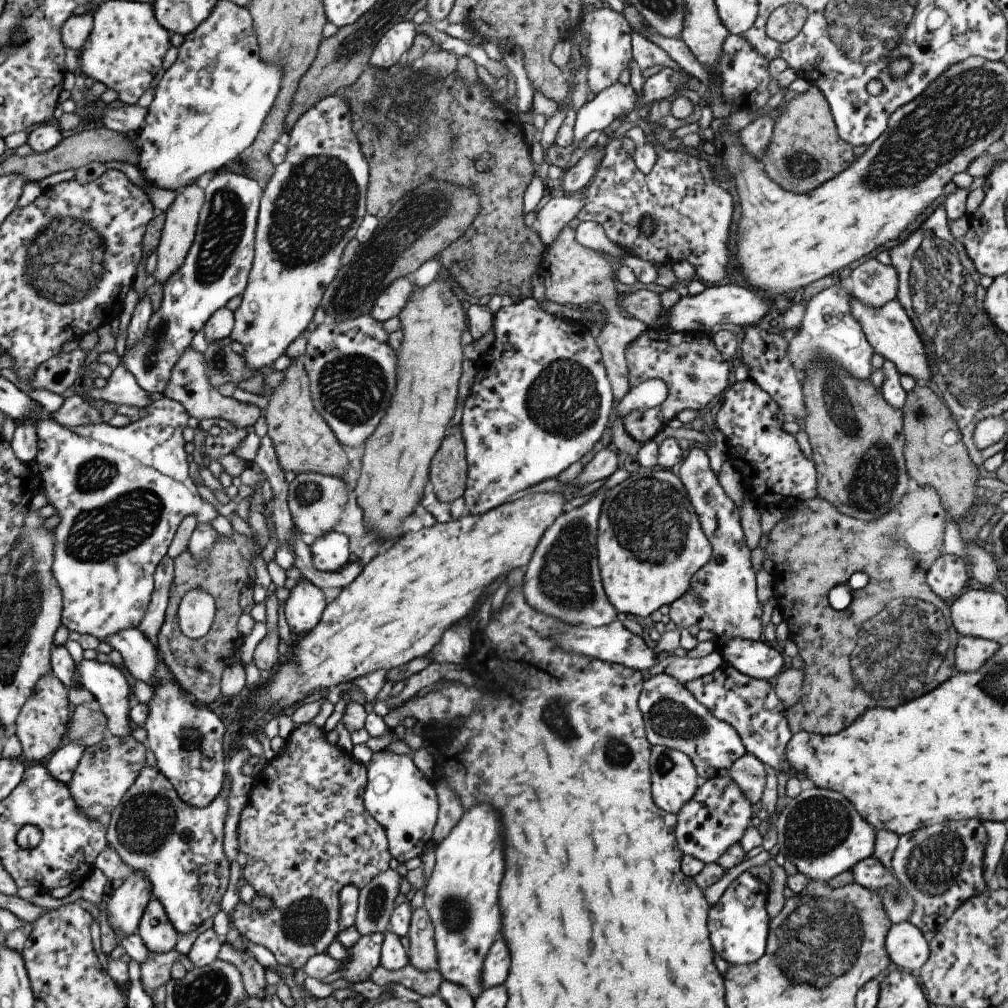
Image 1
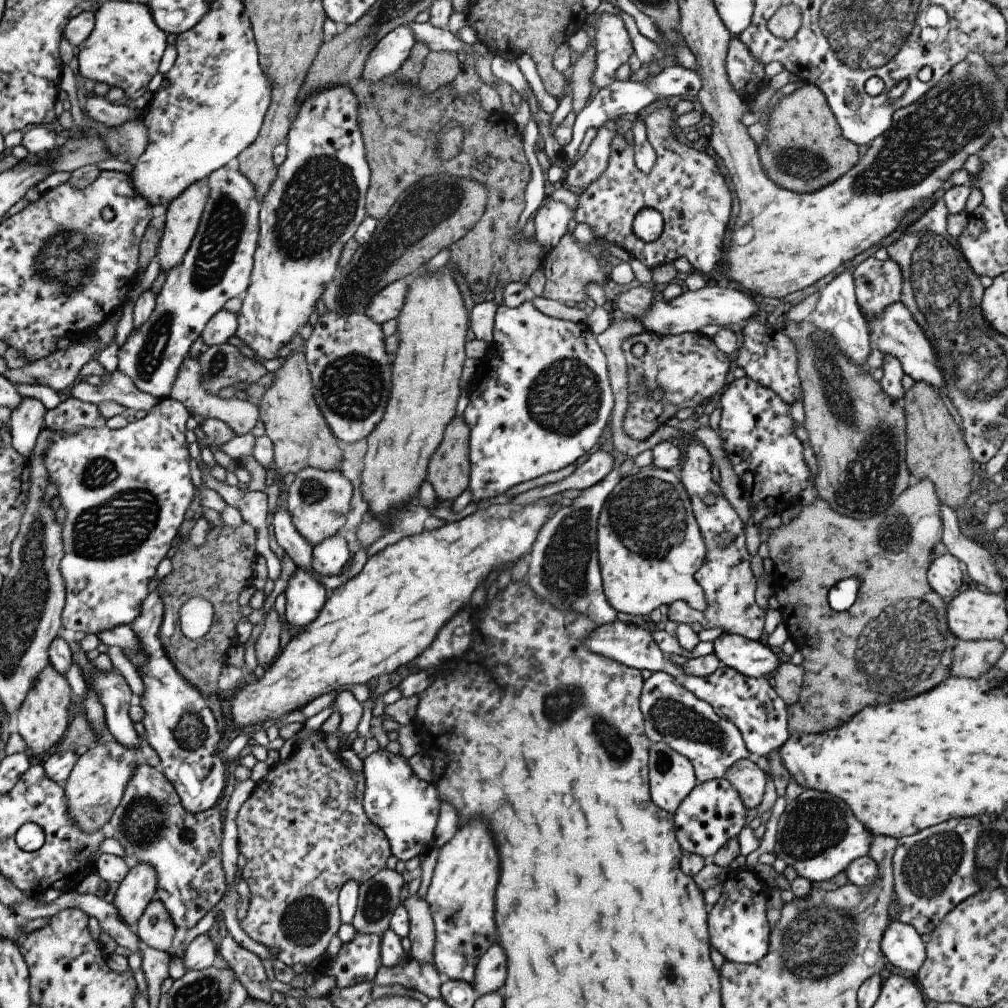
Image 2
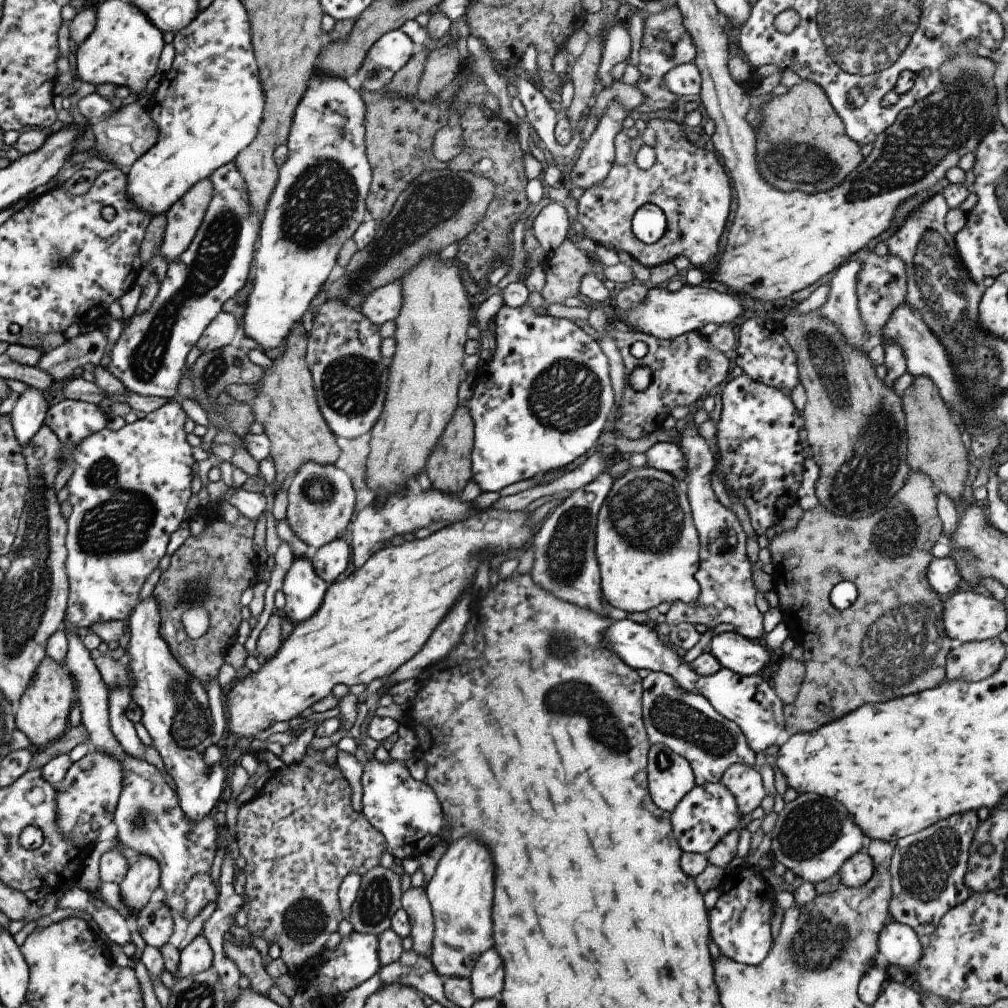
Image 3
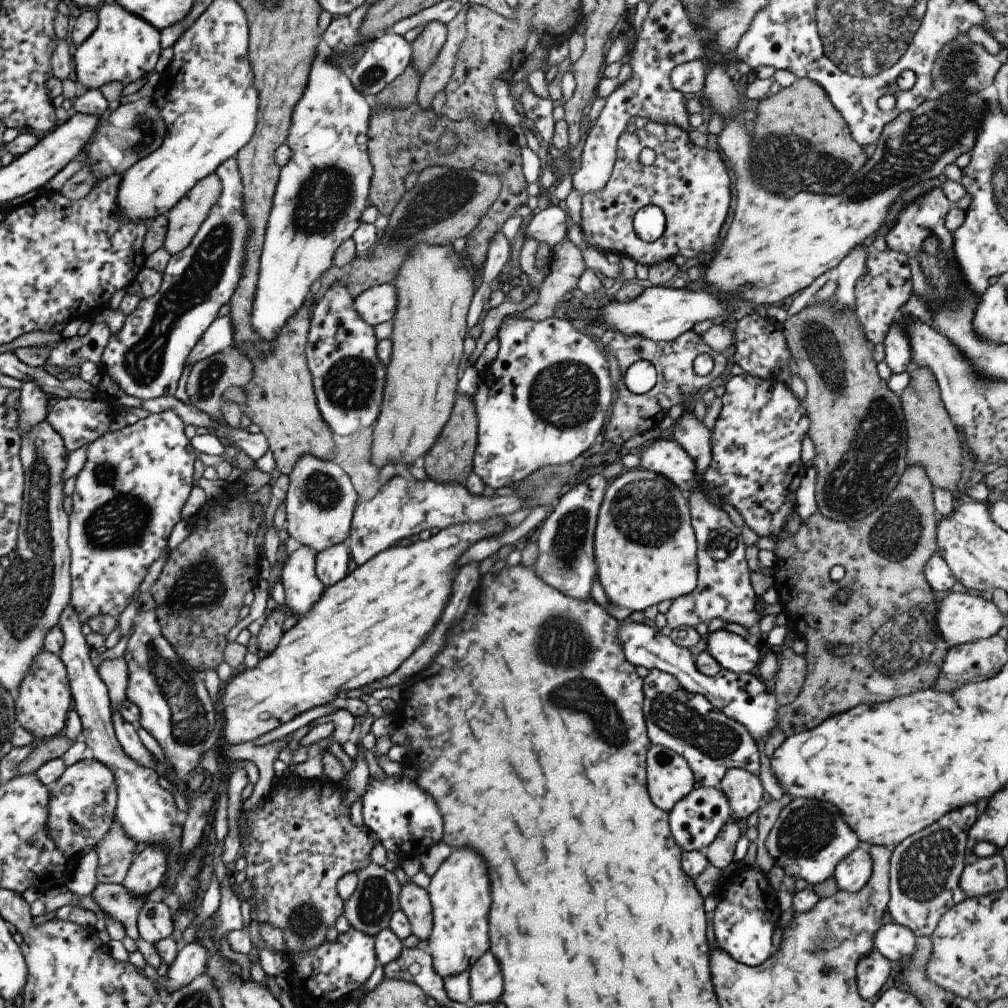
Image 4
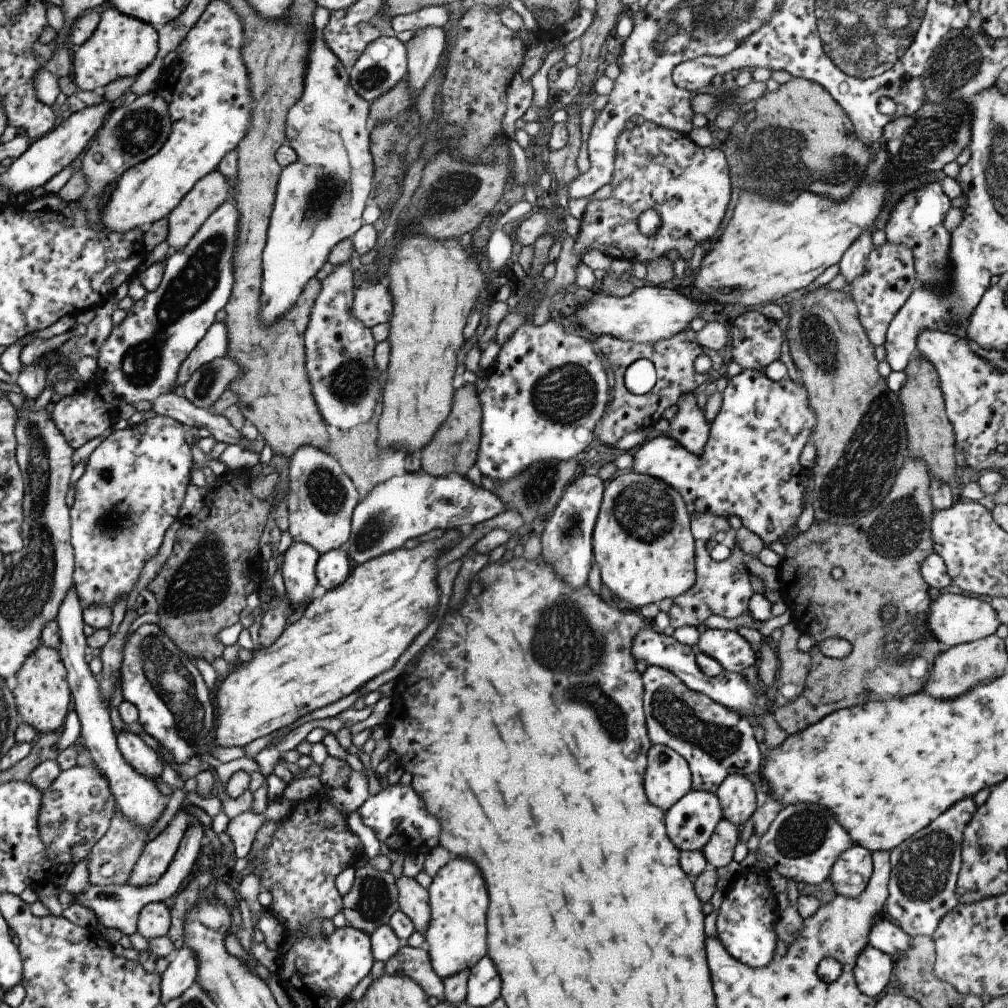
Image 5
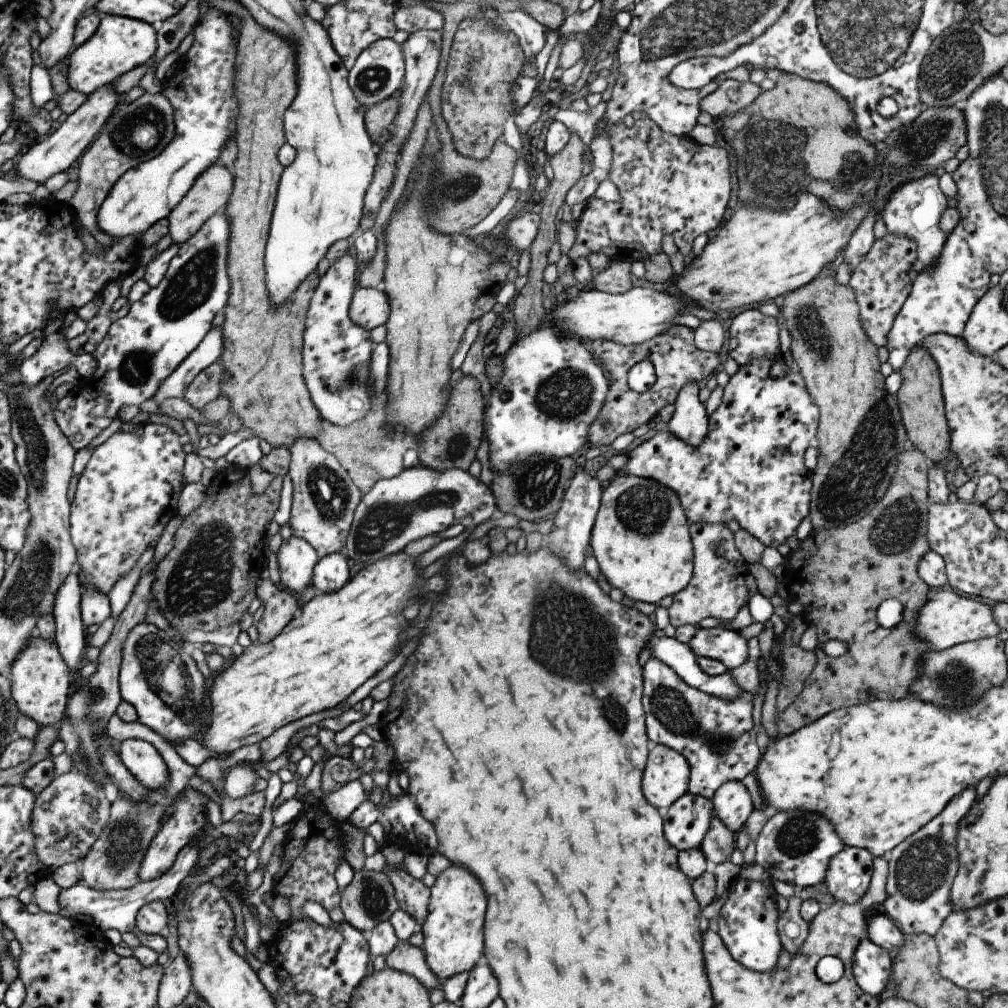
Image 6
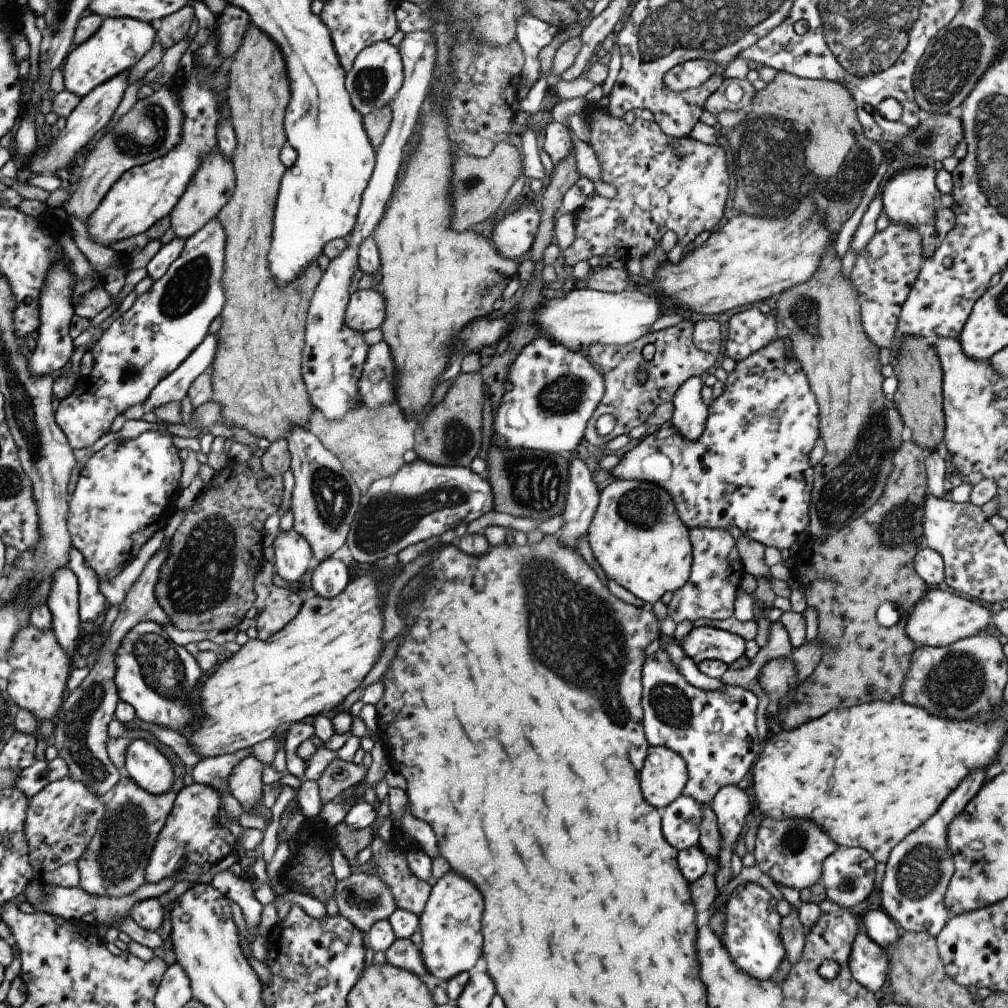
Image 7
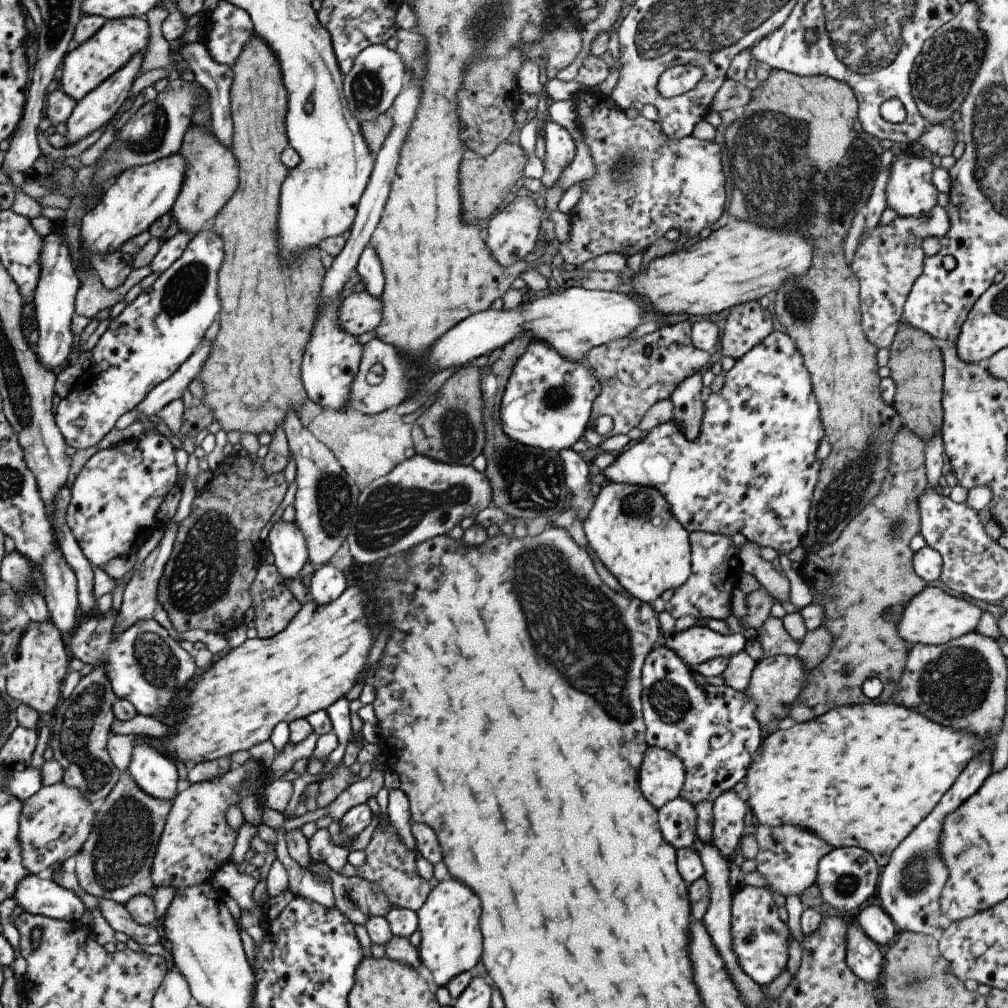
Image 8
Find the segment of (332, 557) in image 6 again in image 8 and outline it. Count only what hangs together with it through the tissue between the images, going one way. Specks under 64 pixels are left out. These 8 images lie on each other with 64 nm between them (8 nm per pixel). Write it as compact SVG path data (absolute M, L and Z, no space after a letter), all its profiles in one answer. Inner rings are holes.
M328 563L318 568L312 576L310 587L307 588L313 598L312 602L319 605L329 605L346 589L343 572Z

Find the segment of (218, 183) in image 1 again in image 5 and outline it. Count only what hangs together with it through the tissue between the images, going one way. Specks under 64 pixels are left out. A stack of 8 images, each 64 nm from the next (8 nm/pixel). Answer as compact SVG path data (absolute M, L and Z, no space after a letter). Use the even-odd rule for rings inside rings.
M230 151L224 156L217 169L228 179L229 196L224 204L221 204L220 208L217 208L208 220L204 221L190 242L174 250L169 256L160 284L153 291L146 293L145 297L136 301L128 310L124 320L112 327L110 336L102 344L96 358L99 367L97 373L102 375L102 385L98 388L84 387L79 394L65 396L56 403L51 413L52 420L74 450L103 432L108 432L109 425L114 424L120 404L124 402L131 404L140 400L152 402L161 394L174 392L173 384L180 365L204 338L210 326L215 323L218 310L222 310L229 301L234 284L233 256L239 230L239 213L235 208L237 151Z

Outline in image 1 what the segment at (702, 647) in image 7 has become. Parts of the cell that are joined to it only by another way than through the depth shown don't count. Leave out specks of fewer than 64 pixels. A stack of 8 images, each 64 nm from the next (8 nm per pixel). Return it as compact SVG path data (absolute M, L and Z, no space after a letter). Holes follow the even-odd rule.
M734 638L727 640L722 648L717 648L721 657L742 674L755 679L772 682L774 677L785 668L781 651L771 643Z

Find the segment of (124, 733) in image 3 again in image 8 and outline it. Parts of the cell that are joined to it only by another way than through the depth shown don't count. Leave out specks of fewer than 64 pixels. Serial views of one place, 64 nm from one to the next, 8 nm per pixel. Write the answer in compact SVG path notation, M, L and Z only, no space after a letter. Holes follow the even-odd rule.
M144 742L134 745L127 770L136 784L154 798L172 801L179 793L176 789L178 771L174 762Z

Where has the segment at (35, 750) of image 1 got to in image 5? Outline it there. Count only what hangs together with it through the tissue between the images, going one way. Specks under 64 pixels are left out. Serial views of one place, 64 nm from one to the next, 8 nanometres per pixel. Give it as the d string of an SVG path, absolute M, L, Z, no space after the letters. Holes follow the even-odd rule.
M41 642L20 666L13 679L11 690L22 723L33 726L39 734L59 732L63 729L65 718L72 710L72 693L67 681L67 668L59 655L59 649Z

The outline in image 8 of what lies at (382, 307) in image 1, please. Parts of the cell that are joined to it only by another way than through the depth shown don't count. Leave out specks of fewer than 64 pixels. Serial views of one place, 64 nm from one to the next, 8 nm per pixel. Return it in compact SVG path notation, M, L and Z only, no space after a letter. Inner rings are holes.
M363 291L361 293L352 293L350 296L341 300L337 310L337 323L340 328L343 328L348 334L358 337L364 332L374 332L380 324L382 318L382 303L381 299L370 296L370 293Z

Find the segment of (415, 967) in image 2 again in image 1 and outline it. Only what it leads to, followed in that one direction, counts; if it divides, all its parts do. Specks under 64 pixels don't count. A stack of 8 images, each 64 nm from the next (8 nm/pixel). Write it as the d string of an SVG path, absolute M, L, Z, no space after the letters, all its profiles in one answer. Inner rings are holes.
M410 962L395 971L389 971L380 964L372 971L369 978L378 986L403 984L424 997L438 995L439 986L443 981L443 976L438 969L421 971Z

